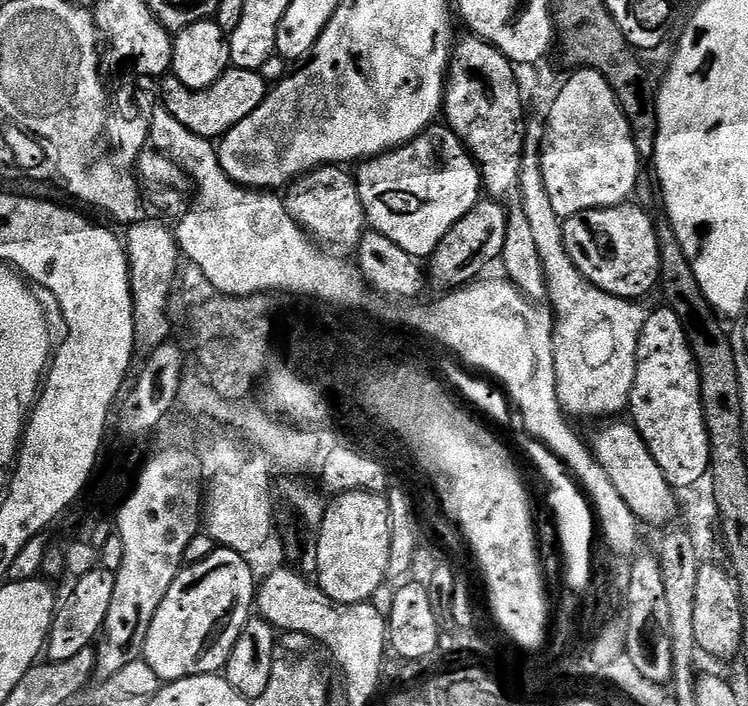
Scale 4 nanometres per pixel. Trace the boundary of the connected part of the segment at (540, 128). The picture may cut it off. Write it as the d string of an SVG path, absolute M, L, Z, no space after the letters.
M543 123L531 124L526 128L526 135L524 138L524 156L522 158L522 166L520 167L520 206L524 209L526 214L526 222L530 222L530 231L534 237L534 243L538 249L538 258L542 258L542 270L544 271L544 281L546 282L546 290L548 291L546 297L546 304L552 307L551 315L554 317L552 324L552 349L554 350L554 374L556 375L556 385L558 386L558 402L560 407L564 409L569 417L581 416L582 419L588 420L591 416L608 416L604 418L616 418L620 411L625 411L628 408L628 399L632 393L634 386L634 374L636 373L636 355L638 354L638 342L642 334L642 326L646 319L645 309L640 309L639 303L631 300L623 300L617 296L611 296L609 292L603 292L598 286L594 286L581 274L574 266L572 256L566 254L566 246L564 245L564 225L562 219L554 212L554 208L550 204L550 197L546 192L546 184L543 182L542 166L540 165L541 144L544 141L544 127Z

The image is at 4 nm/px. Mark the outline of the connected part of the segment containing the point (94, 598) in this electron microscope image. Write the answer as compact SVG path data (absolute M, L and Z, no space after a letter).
M97 567L85 577L77 579L72 585L72 593L68 601L61 603L56 609L56 617L52 620L52 628L48 631L46 656L51 663L61 664L66 658L74 658L74 654L82 654L82 650L93 647L104 631L106 614L110 614L110 601L114 598L114 582L116 574L102 567Z

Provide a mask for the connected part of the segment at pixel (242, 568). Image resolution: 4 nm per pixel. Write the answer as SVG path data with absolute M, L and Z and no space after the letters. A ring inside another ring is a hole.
M217 547L204 561L189 564L176 575L166 598L162 598L162 606L158 606L158 614L154 614L154 622L150 622L150 634L146 634L142 657L161 682L181 680L187 676L207 676L223 669L230 658L230 650L234 650L234 642L238 642L238 634L242 634L254 612L258 576L256 580L248 560L245 553Z

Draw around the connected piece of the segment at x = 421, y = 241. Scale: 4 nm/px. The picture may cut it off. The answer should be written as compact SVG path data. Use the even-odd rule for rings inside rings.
M447 126L427 128L408 144L363 161L357 168L360 169L355 169L354 179L371 231L385 235L413 258L431 257L447 232L482 199L480 167L468 147Z

